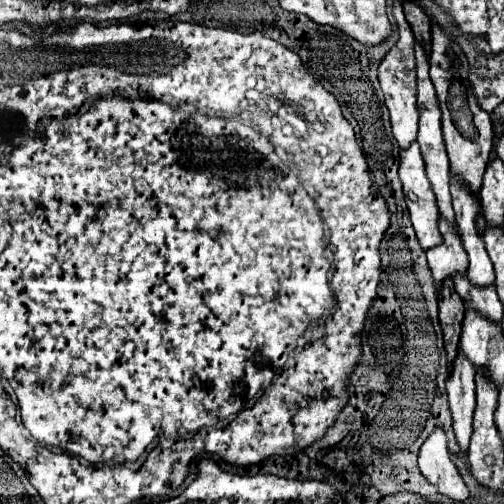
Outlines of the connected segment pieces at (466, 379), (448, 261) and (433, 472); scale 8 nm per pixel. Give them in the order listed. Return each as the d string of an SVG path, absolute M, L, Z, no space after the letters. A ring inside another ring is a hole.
M457 354L457 360L453 360L453 370L447 378L447 394L449 394L449 406L451 406L451 416L453 416L453 428L457 442L461 450L467 450L469 438L471 438L471 420L473 420L473 410L475 410L475 368L461 356Z
M439 216L439 232L443 236L443 242L427 252L429 268L437 282L437 288L445 278L453 278L457 272L465 272L469 266L467 252L461 244L461 234L457 232L457 226Z
M435 426L435 430L423 442L419 450L419 468L423 476L431 484L435 484L441 494L447 494L455 500L465 500L469 496L467 484L451 462L451 452L447 448L443 426Z

